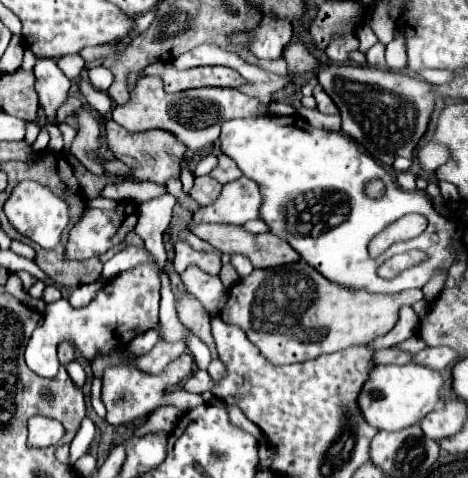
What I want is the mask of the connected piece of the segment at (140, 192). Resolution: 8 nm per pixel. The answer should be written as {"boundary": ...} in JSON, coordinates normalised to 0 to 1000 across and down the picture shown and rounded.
{"boundary":[[[267,377],[254,389],[224,389],[224,397],[216,402],[220,414],[241,414],[241,418],[271,418],[271,423],[310,423],[310,418],[327,418],[335,410],[348,410],[357,402],[353,389],[331,385],[331,381],[284,381],[284,377]]]}

